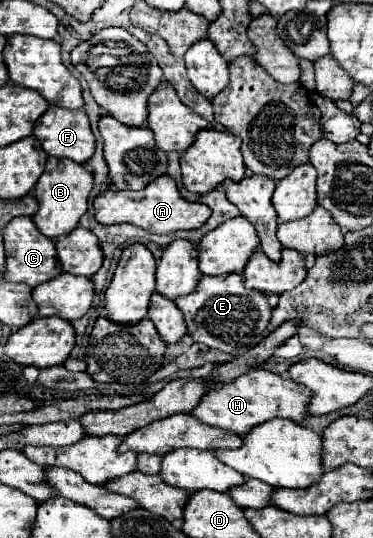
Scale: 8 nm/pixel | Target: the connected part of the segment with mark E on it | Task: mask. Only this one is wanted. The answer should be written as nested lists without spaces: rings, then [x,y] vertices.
[[[221,274],[221,276],[201,276],[195,292],[179,296],[175,300],[177,308],[183,312],[189,336],[209,348],[241,354],[247,348],[253,348],[261,338],[271,320],[271,306],[263,292],[251,292],[245,288],[239,274]]]

